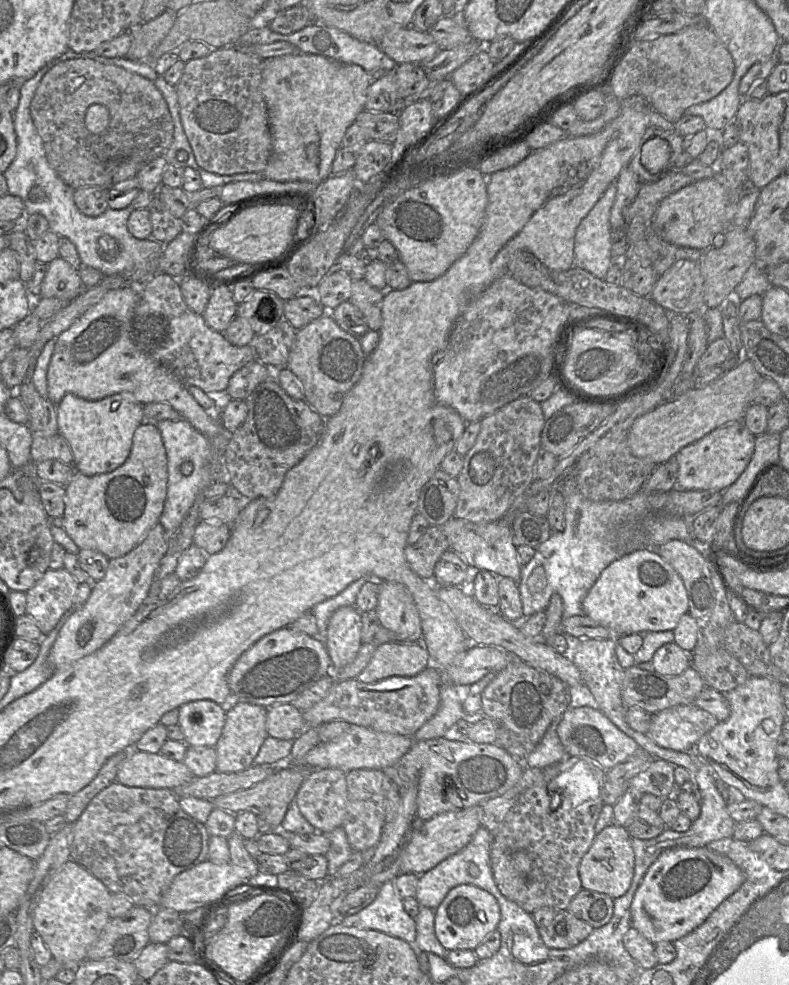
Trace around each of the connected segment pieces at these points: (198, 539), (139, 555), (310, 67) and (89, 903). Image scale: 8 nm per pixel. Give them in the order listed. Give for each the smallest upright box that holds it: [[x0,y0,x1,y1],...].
[[193,520,231,556],[49,522,168,668],[261,53,371,184],[33,859,111,969]]

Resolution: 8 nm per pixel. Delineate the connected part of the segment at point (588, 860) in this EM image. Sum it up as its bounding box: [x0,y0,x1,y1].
[579,822,635,899]

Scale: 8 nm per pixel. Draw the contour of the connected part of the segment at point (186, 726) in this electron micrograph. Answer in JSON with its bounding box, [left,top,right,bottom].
[178,700,226,747]

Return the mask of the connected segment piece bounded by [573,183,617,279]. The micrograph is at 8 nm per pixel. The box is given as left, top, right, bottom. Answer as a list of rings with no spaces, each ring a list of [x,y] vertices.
[[[612,183],[580,222],[575,234],[573,267],[584,269],[599,279],[605,279],[614,263],[610,215],[616,193],[616,185]]]

